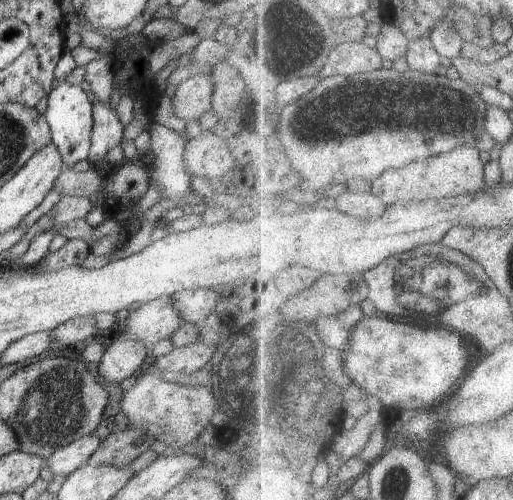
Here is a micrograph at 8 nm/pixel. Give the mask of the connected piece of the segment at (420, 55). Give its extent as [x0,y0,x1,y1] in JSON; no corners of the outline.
[407,37,443,74]

